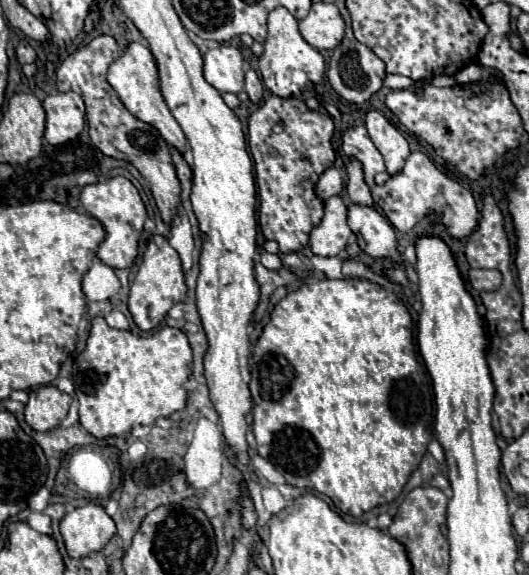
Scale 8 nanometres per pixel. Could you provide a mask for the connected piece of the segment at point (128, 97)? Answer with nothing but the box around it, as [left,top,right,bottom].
[109,43,185,153]

